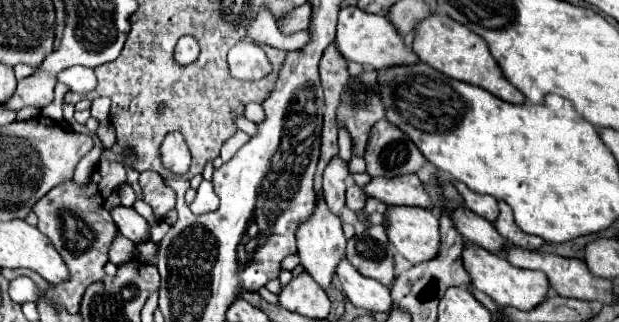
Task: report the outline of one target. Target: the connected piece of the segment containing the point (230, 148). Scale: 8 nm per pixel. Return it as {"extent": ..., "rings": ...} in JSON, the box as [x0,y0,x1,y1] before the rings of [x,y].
{"extent":[221,130,249,162],"rings":[[[237,130],[227,142],[223,142],[223,146],[221,146],[221,158],[223,158],[223,162],[231,160],[231,156],[235,156],[235,152],[237,152],[247,140],[249,140],[249,136],[247,136],[243,130]]]}

